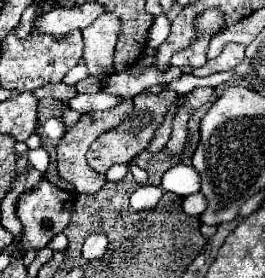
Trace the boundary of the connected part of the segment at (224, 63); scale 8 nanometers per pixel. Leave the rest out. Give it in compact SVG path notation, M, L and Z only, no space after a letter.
M228 43L224 47L224 51L214 59L208 61L202 67L192 69L192 75L196 77L204 77L210 73L220 73L220 71L232 71L234 67L238 67L244 61L244 45L242 43Z

